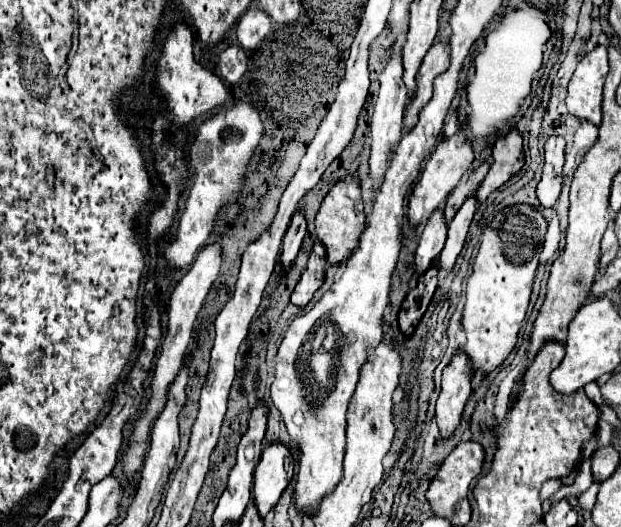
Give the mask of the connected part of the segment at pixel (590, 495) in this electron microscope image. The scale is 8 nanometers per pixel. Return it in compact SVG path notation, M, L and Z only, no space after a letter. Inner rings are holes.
M594 482L589 489L583 492L579 497L579 503L582 508L591 511L596 503L597 494L600 488L600 482Z

